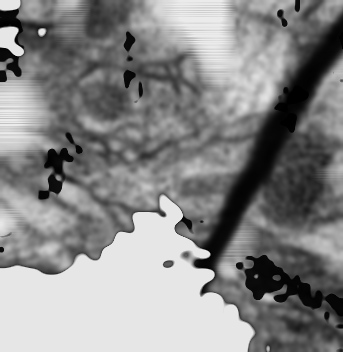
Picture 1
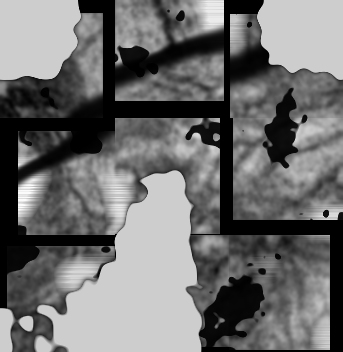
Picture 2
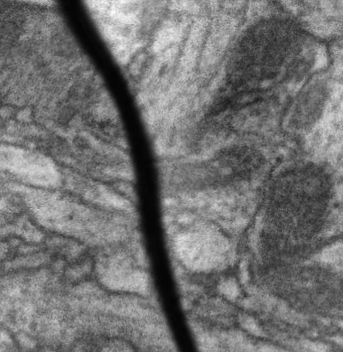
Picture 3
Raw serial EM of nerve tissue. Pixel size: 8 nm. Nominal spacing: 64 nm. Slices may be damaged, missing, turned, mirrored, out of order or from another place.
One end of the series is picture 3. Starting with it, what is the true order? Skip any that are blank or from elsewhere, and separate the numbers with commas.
3, 2, 1

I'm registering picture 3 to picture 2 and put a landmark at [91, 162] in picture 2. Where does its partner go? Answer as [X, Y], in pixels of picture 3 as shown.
[235, 188]

